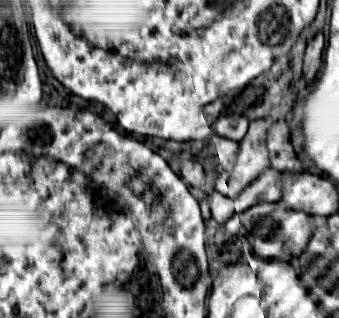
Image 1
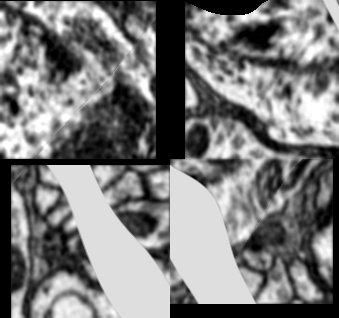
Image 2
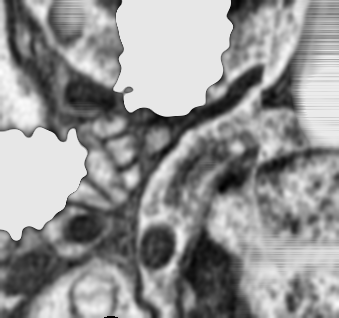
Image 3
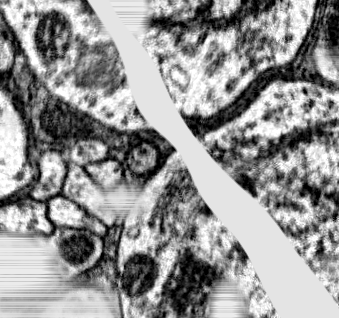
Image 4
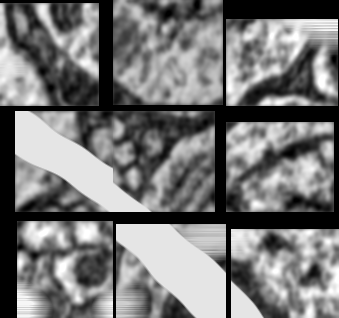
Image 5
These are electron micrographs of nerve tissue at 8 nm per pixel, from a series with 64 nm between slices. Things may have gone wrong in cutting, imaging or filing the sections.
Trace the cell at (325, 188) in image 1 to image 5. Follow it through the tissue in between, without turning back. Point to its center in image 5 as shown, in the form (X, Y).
(51, 231)

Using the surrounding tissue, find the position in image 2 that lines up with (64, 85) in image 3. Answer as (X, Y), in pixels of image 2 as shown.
(285, 226)

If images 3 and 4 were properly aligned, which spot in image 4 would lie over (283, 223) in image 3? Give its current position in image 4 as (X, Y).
(305, 196)

